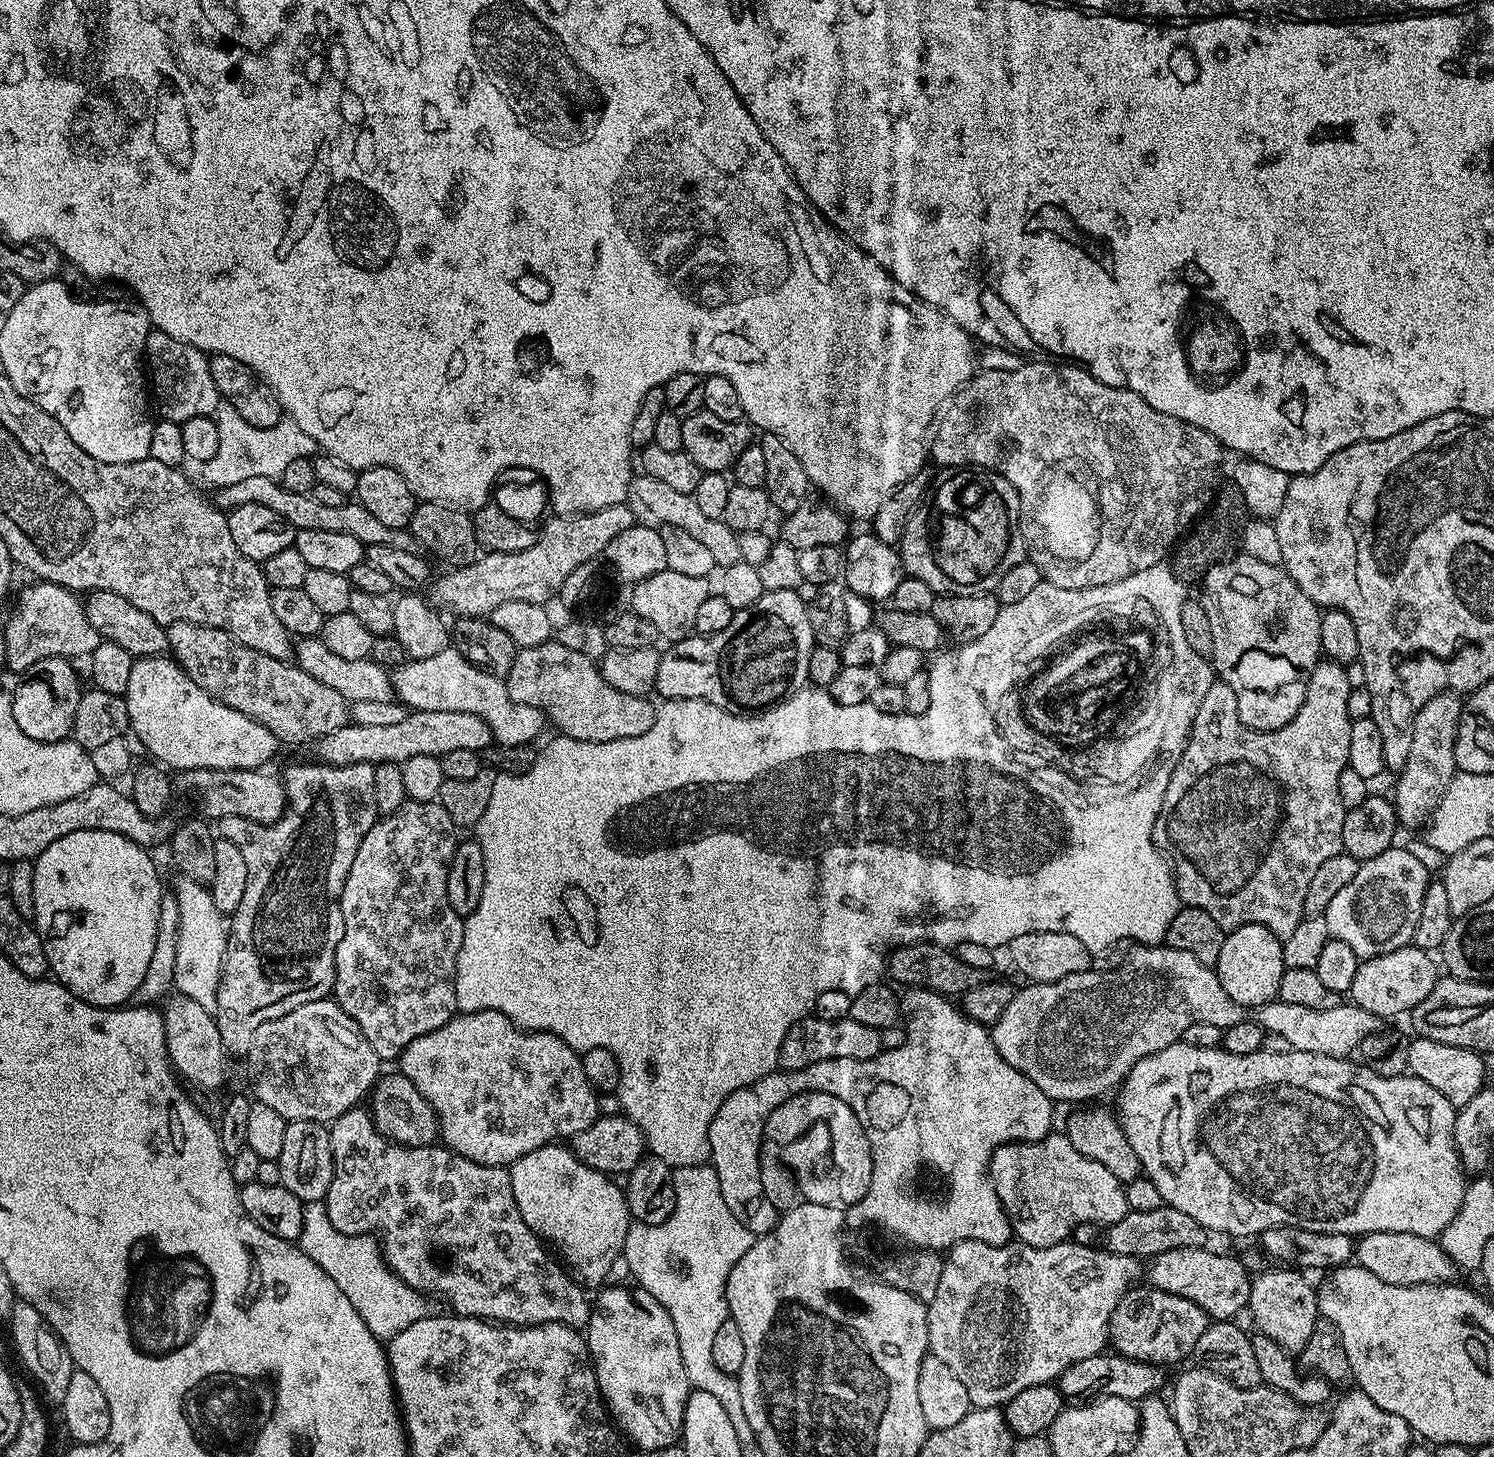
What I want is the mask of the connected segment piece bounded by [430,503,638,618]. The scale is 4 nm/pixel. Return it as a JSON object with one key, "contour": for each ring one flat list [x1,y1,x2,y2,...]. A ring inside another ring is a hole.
{"contour":[[627,503,615,504,597,512,585,512,571,518,552,518,556,520,550,521,544,529,542,527,539,529,534,546,529,546,527,550,489,552,481,555,470,566,452,568,446,576,440,576,437,580,435,577,430,584,431,603,445,613,453,612,453,617,456,618,461,616,488,618,491,617,494,610,498,610,498,606,502,606,502,602,514,602,515,600,547,605,548,599,551,596,553,599,559,593,562,582,566,582,566,577,570,575,570,570,578,570,582,562,595,561,603,553,604,547,618,534,622,534,622,530,630,530,630,526,637,523,638,516,635,516,628,507]]}

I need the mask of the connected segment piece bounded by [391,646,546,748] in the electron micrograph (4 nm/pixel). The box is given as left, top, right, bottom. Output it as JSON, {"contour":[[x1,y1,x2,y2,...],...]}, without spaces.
{"contour":[[454,646,433,654,431,658,408,660,391,673,395,699,417,712,458,710,462,714,476,714,490,726,492,739,501,748,531,745,546,728,544,713,534,706,514,702,508,696,507,683,501,677,474,666]]}

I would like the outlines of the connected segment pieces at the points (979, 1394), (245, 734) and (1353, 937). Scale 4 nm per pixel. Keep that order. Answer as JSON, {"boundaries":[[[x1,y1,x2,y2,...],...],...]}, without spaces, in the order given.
{"boundaries":[[[963,1240,947,1249,944,1256,942,1279,938,1282,938,1294,934,1294,934,1298,927,1301,928,1347,931,1355,942,1358,942,1362,946,1362,946,1366,950,1366,950,1370,954,1370,954,1374,958,1374,962,1386,966,1386,966,1394,970,1394,970,1402,973,1406,977,1408,1000,1408,1007,1404,1010,1398,1014,1398,1014,1394,1022,1394,1022,1390,1026,1390,1030,1386,1059,1381,1061,1374,1070,1366,1074,1366,1074,1362,1082,1362,1082,1358,1094,1358,1099,1352,1105,1351,1106,1345,1109,1343,1110,1318,1120,1299,1129,1295,1131,1288,1128,1287,1139,1276,1141,1279,1142,1264,1135,1256,1119,1256,1113,1252,1101,1250,1099,1247,1097,1247,1098,1249,1092,1247,1088,1244,1075,1242,1055,1244,1049,1248,1035,1248,1019,1242,990,1246,986,1242]],[[167,655,149,656,144,664,144,730,142,737,149,757,157,756,161,765,175,770,194,770,195,768,251,768,263,769,276,756,278,741,262,722,254,722,246,714,218,702,198,682,194,682,182,671,175,659]],[[1393,846,1378,858,1363,861,1358,874,1322,913,1329,937,1346,942,1361,960,1409,947,1414,930,1418,930,1418,918,1422,918,1422,898,1426,898,1429,883,1426,867,1403,846]]]}

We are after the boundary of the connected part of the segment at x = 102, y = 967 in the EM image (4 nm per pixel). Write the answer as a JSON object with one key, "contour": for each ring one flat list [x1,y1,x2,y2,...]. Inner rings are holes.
{"contour":[[78,830,74,834,66,834,66,838,58,838,54,846,46,846,44,853,36,857,34,863,34,923,36,933,42,938,42,946,46,950,48,967,51,975,70,994,82,998,82,1002,93,1004,99,1008,119,1008,133,999,135,991,142,985,151,955,154,953,155,935,158,934,158,918,162,890,160,890,160,872,152,861,147,847,135,844,122,834,114,834,110,830]]}

